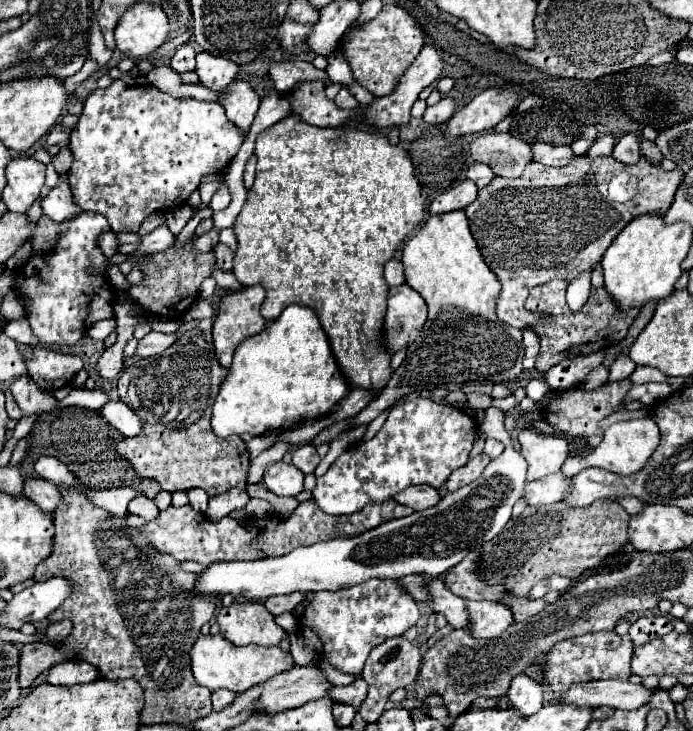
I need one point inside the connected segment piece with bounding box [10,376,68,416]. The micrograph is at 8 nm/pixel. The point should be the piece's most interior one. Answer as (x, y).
(31, 399)

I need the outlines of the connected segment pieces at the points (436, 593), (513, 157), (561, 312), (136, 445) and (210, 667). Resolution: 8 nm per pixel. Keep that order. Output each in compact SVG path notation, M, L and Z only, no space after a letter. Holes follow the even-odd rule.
M440 578L428 580L426 588L430 590L430 596L432 596L432 600L428 602L430 610L436 614L444 614L452 628L466 628L468 624L468 612L464 612L466 600L460 596L454 596Z
M484 132L470 146L470 154L476 162L492 168L496 176L518 178L522 170L534 160L530 146L512 134Z
M550 280L544 286L536 286L530 290L524 308L530 312L540 312L550 316L552 320L546 322L538 322L532 326L532 330L536 332L536 336L540 338L540 352L536 358L536 370L538 372L546 372L552 366L556 366L558 362L566 360L566 358L576 358L576 356L588 356L592 352L600 352L606 350L608 346L618 344L620 340L626 338L628 328L632 326L634 318L638 316L640 308L632 308L628 312L622 312L620 306L614 302L612 294L606 292L606 288L598 288L594 292L590 292L588 302L582 306L582 310L572 312L566 304L566 288L568 288L568 280ZM534 300L534 306L532 306Z
M210 318L200 320L190 330L182 332L168 350L152 358L134 360L134 364L122 372L118 380L118 396L124 404L128 404L128 408L132 408L144 420L144 428L140 436L124 438L118 444L118 452L126 460L130 460L130 464L140 476L158 480L162 490L168 490L168 492L202 488L206 490L208 496L218 496L230 488L246 490L246 474L250 468L250 456L248 456L246 444L238 435L225 439L218 438L210 428L212 404L216 400L216 394L224 376L226 376L226 368L220 366L214 354Z
M200 634L190 656L192 656L192 672L200 686L206 686L210 690L228 688L236 694L240 694L260 682L266 682L268 678L282 674L294 666L292 654L284 652L280 646L258 646L258 644L236 646L228 640L224 640L220 634L216 634L216 636Z

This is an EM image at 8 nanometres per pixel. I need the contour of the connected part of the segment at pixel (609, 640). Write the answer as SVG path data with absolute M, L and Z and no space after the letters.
M592 632L582 634L576 638L566 638L556 642L548 654L546 654L546 670L544 680L552 686L555 699L562 698L562 694L588 680L604 680L604 678L616 678L616 680L628 680L630 678L630 658L632 658L632 640L630 634L618 636L616 632Z

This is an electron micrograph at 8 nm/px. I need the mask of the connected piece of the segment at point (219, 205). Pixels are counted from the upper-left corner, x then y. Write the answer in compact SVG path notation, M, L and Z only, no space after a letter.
M222 180L222 186L214 192L214 196L212 196L212 200L210 200L210 208L212 208L214 212L218 212L218 210L228 208L228 204L230 204L230 190L228 190L226 182Z

